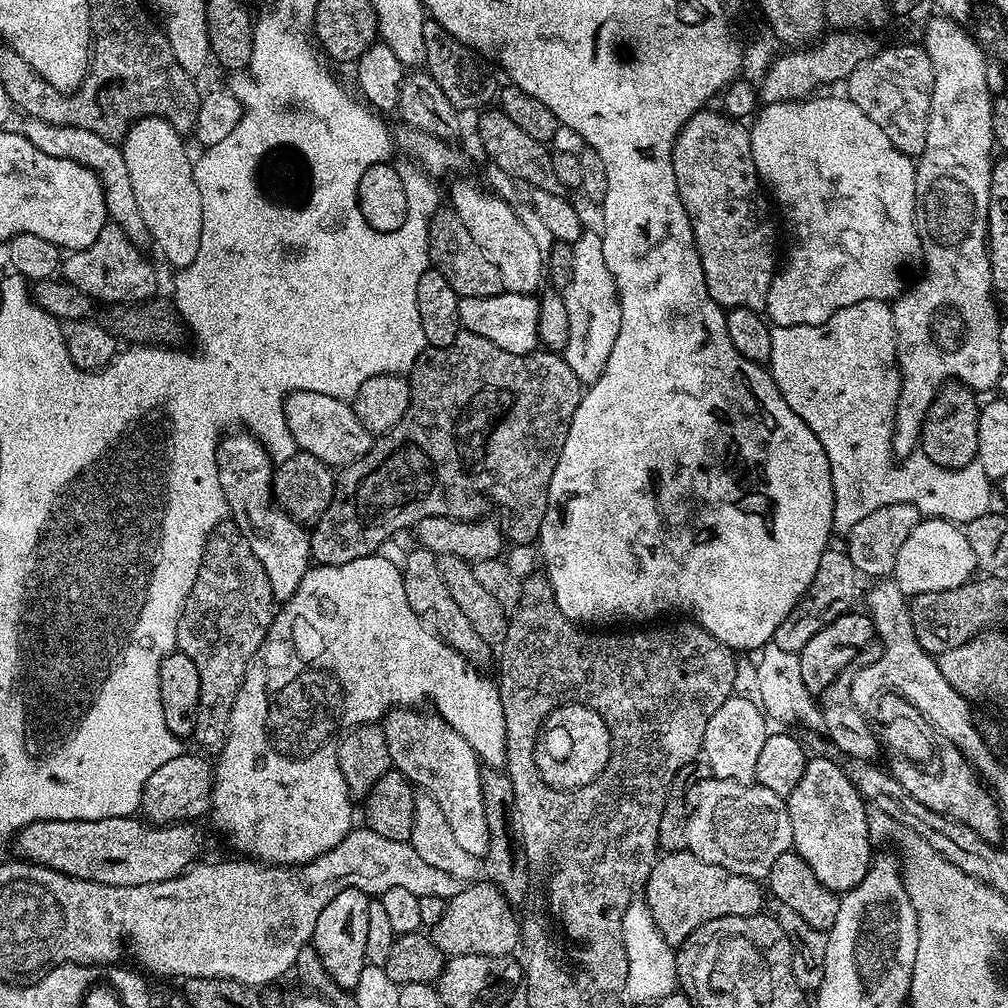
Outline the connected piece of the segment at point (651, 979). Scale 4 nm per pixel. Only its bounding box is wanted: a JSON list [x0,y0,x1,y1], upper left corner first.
[622,902,677,1006]

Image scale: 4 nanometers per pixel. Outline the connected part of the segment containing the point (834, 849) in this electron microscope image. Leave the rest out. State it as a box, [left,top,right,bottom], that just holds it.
[786,756,874,894]

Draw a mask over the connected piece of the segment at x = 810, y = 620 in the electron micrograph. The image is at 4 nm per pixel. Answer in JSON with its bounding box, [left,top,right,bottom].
[771,546,858,654]

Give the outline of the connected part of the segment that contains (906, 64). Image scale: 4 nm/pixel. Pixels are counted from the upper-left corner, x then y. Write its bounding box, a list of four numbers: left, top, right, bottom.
[846,44,934,158]

